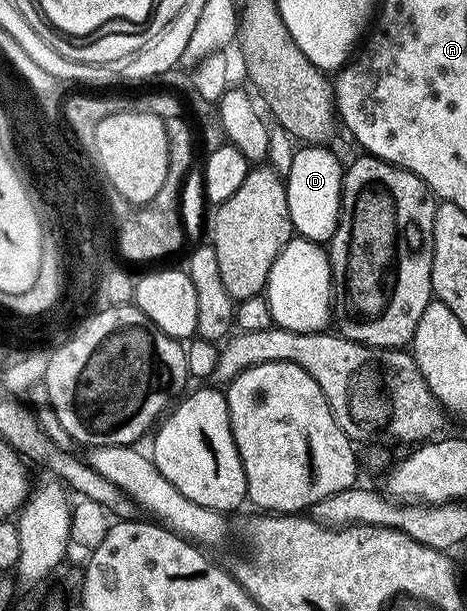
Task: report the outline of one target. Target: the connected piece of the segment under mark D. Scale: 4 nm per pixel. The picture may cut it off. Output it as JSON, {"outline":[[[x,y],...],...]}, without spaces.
{"outline":[[[300,145],[293,156],[293,164],[289,174],[285,177],[287,185],[287,203],[289,204],[289,216],[294,233],[301,238],[307,238],[310,242],[326,244],[330,242],[333,232],[339,223],[339,205],[343,199],[343,172],[344,163],[339,163],[339,158],[333,151],[327,150],[326,145],[309,146]]]}

